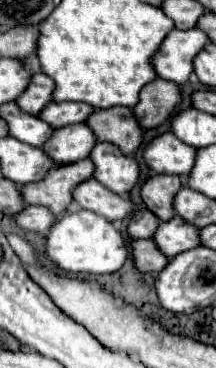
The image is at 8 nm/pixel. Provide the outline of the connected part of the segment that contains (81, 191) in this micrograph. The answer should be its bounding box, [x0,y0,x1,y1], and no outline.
[72,179,134,221]

